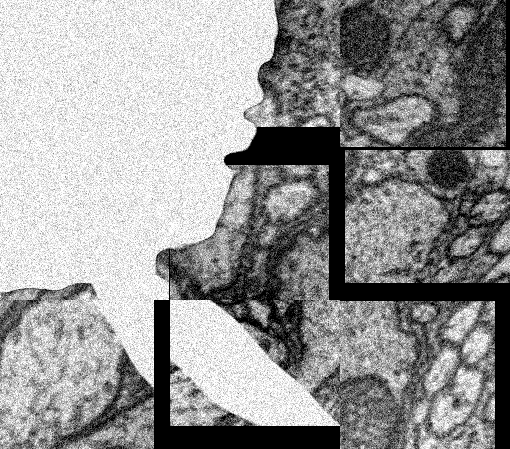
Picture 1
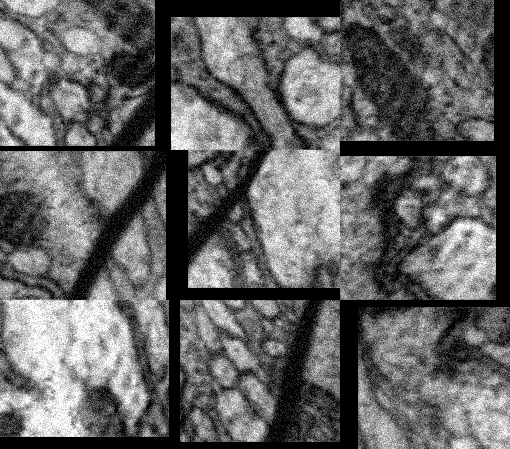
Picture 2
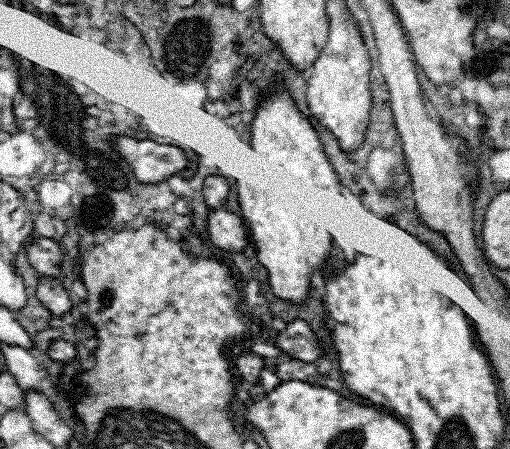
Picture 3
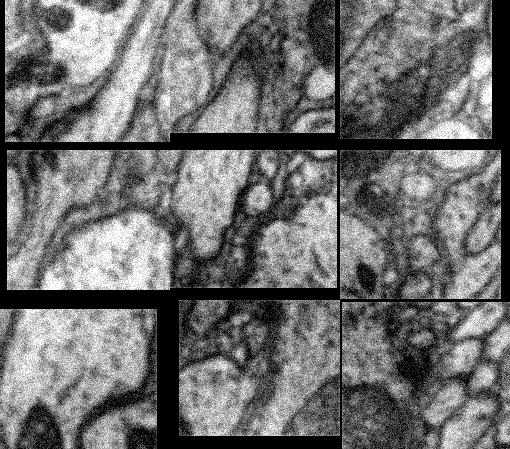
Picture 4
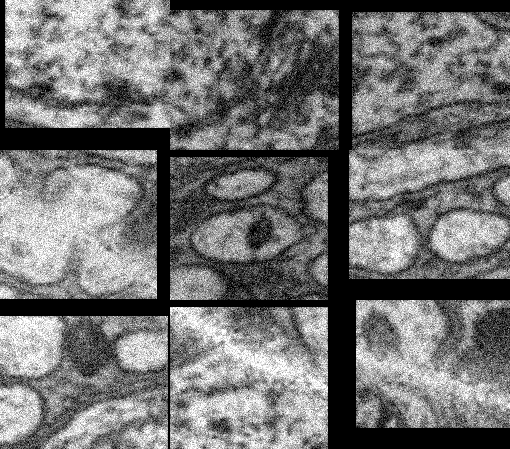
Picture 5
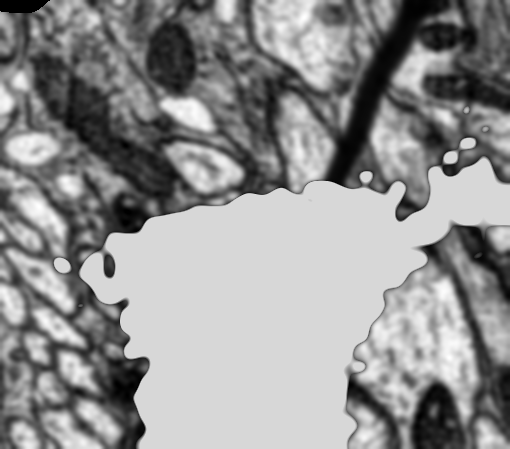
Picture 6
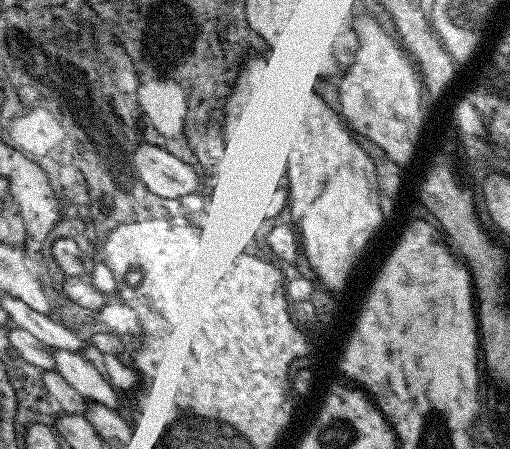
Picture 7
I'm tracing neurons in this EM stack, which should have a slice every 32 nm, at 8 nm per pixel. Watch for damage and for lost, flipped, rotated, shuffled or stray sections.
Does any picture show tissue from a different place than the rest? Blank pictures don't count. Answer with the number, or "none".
5

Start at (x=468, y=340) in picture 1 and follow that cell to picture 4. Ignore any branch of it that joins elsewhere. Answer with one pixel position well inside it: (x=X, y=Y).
(x=486, y=374)

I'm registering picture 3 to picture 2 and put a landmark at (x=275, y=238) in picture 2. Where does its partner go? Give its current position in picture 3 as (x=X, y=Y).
(x=272, y=255)

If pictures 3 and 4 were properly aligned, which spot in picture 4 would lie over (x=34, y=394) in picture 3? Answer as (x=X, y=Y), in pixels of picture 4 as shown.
(x=461, y=375)

